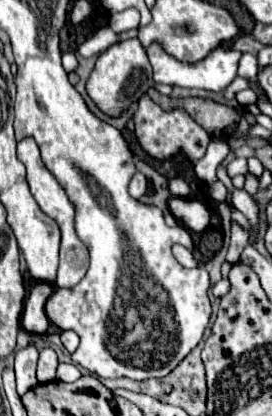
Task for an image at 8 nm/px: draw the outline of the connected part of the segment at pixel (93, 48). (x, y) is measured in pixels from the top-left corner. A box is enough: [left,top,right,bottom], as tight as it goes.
[77,26,117,57]

